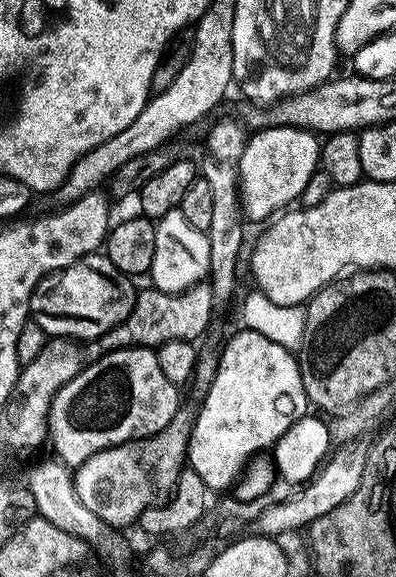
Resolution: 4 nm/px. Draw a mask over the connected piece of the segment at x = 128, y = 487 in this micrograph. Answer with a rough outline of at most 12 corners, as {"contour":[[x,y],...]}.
{"contour":[[194,420],[76,466],[83,506],[134,524],[186,468]]}

